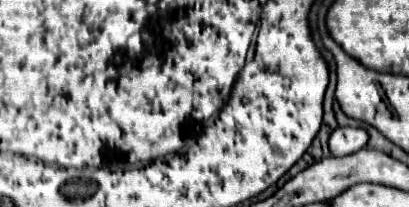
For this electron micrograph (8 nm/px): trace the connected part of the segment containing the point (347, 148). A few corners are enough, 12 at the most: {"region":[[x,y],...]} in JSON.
{"region":[[336,127],[330,153],[344,157],[364,149],[368,133],[360,127]]}

